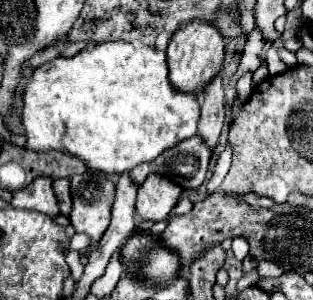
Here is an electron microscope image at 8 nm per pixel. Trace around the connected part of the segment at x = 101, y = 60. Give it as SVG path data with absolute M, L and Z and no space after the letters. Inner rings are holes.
M102 42L86 48L72 58L56 58L36 68L24 88L24 110L20 124L24 128L28 150L60 150L80 158L88 170L102 174L122 174L142 162L150 162L164 150L196 134L200 108L196 96L174 92L168 82L166 54L130 42Z

